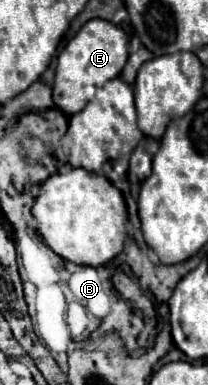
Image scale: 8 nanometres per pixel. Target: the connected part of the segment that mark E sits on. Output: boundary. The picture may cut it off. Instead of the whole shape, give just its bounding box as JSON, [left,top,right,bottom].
[54,19,128,127]

